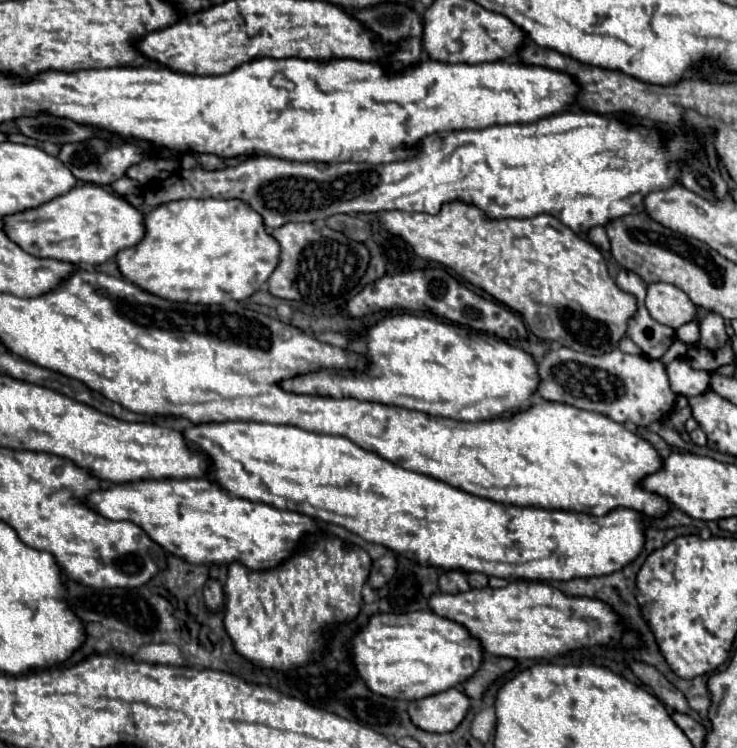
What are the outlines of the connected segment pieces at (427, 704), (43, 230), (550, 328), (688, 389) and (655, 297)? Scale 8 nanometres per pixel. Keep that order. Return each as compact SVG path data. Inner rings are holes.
M450 688L408 704L408 716L414 726L426 732L452 732L470 708L468 696Z
M82 184L54 200L2 218L4 234L24 252L70 264L96 266L120 250L136 246L144 236L144 216L122 196L96 184Z
M452 202L446 204L438 216L398 210L382 212L380 224L390 234L404 238L418 256L452 268L474 286L482 288L492 298L518 312L538 338L556 340L572 350L600 356L618 348L618 342L628 330L628 320L636 316L636 296L616 286L616 282L608 274L608 266L600 250L588 240L576 236L572 230L568 230L568 226L564 226L550 214L538 214L534 218L522 220L486 220L478 208L462 202Z
M678 358L672 364L668 364L668 378L670 378L670 386L676 394L682 396L698 396L704 390L708 390L708 372L700 372L700 370L692 370L690 364L686 362L686 358Z
M650 284L648 296L646 296L646 308L650 310L650 316L666 324L670 328L680 328L688 322L698 320L698 308L696 304L676 286L672 284Z

